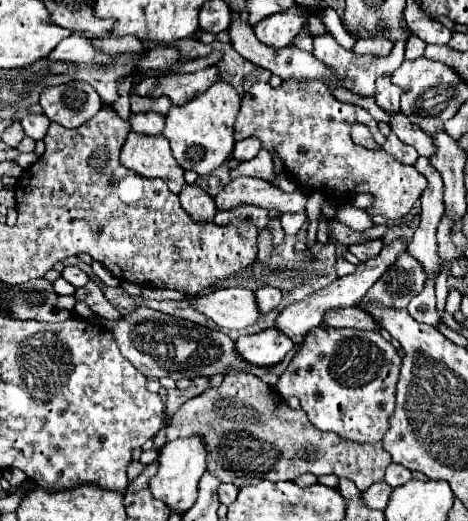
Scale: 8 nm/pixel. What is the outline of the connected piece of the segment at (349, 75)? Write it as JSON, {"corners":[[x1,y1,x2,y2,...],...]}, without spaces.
{"corners":[[330,33,314,37,314,57,332,65,344,81,348,81,348,89,362,97,374,97,374,81,380,75,394,73,396,67,404,61,404,41,398,41,388,57,356,57,352,51,340,47]]}

